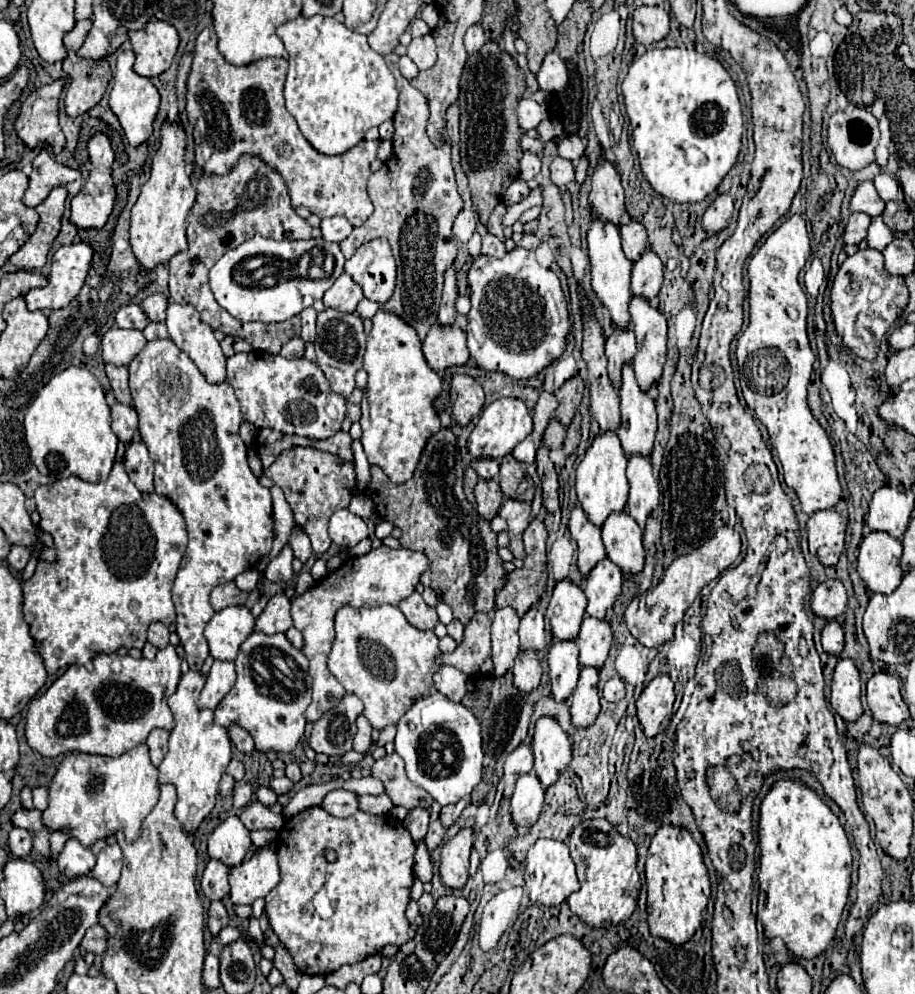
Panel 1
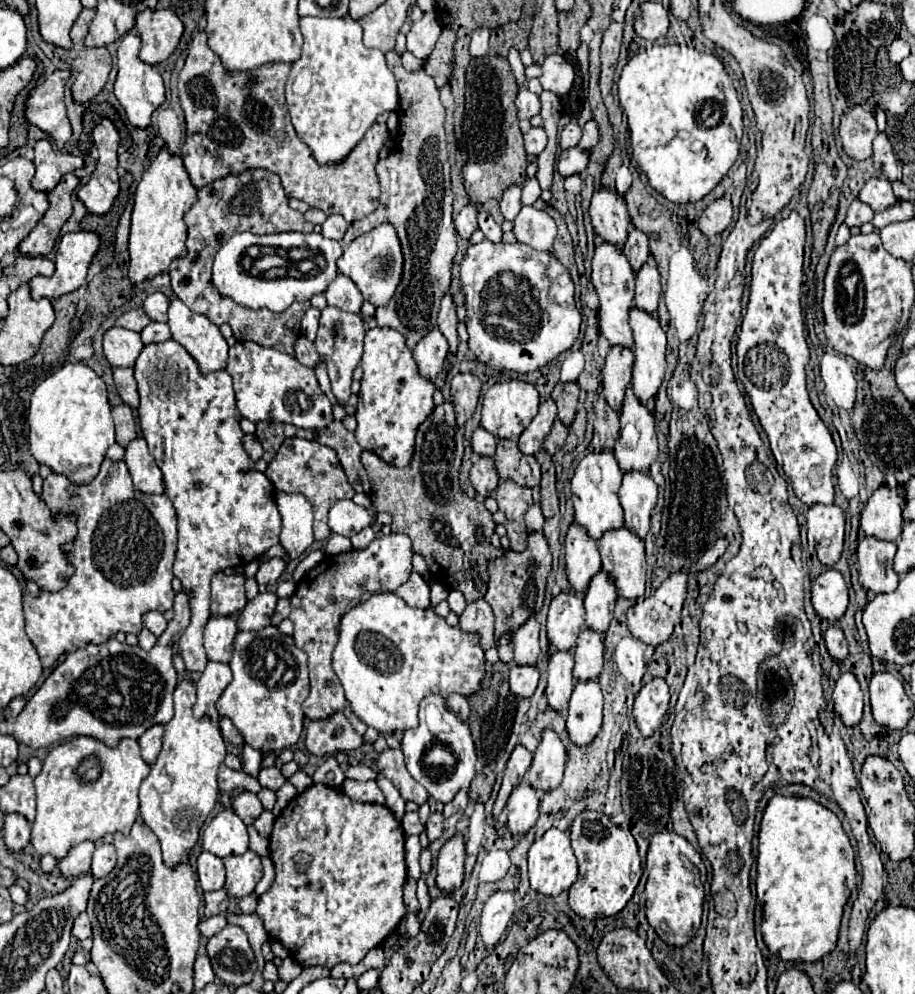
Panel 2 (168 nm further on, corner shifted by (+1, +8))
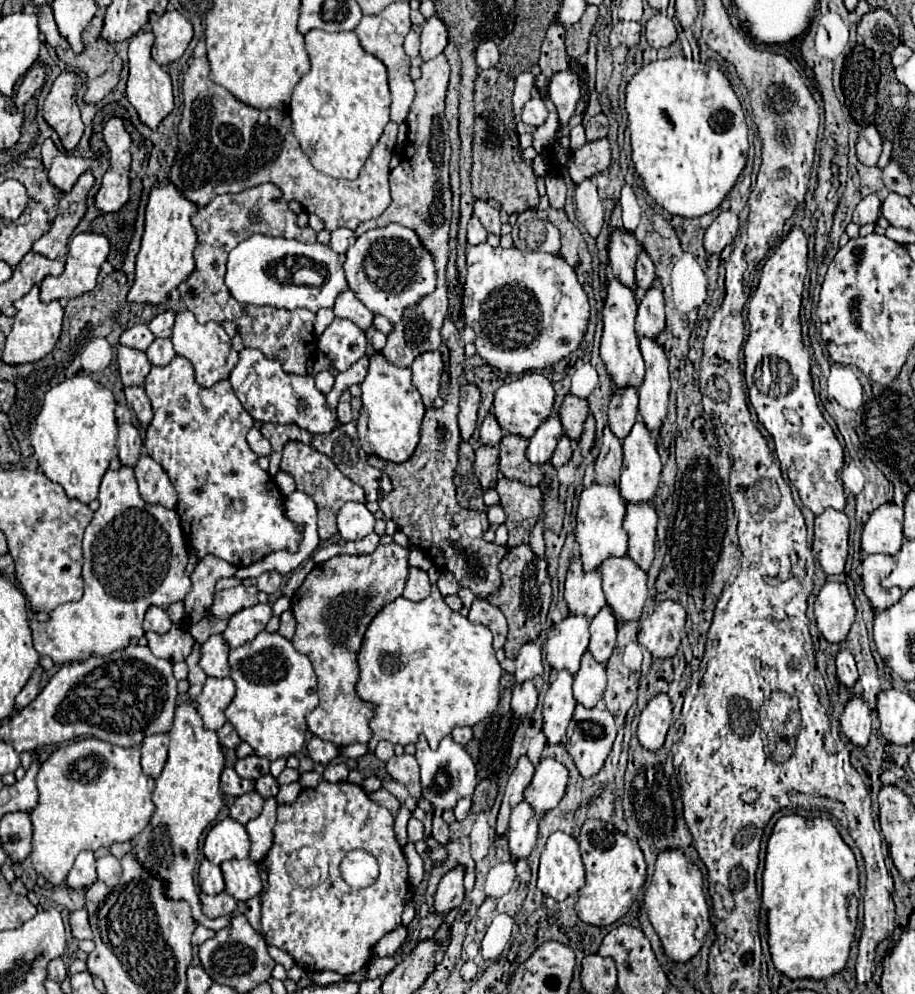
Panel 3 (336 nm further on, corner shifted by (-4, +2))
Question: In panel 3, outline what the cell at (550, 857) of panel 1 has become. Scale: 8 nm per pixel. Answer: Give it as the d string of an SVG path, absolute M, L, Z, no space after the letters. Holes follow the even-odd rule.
M565 832L549 836L541 852L537 888L557 902L575 894L585 884L585 868L579 854L579 844Z

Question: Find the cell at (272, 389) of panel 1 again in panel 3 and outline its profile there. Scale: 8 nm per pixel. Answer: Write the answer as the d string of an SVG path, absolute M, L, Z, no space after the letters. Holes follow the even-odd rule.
M245 348L239 352L239 362L229 376L237 398L243 408L257 422L275 422L275 424L297 424L311 434L331 432L335 424L335 416L325 402L325 396L315 388L311 376L285 374L277 360L265 358L259 350Z

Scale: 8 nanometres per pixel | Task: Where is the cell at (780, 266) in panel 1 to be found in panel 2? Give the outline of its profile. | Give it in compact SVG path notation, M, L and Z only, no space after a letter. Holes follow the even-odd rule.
M796 210L776 222L772 232L760 240L752 258L750 300L740 326L736 354L738 378L768 436L776 462L792 480L794 494L806 506L812 506L834 504L832 472L836 468L836 444L806 392L804 370L810 360L810 350L804 336L801 306L804 240L804 218Z

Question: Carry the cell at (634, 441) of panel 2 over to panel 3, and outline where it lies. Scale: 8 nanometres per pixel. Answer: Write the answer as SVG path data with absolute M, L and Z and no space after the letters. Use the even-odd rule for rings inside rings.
M637 420L631 434L623 440L623 468L619 492L629 504L653 500L661 476L661 460L647 426Z

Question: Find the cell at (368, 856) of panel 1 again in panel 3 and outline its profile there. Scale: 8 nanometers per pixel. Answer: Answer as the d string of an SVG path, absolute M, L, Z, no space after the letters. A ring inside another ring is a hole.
M323 780L317 788L305 788L305 790L301 790L299 798L297 798L293 804L281 804L281 806L277 808L277 824L275 824L273 829L273 846L271 846L271 850L267 852L267 856L263 858L263 864L265 864L265 868L267 868L267 890L261 894L261 930L263 930L263 934L265 934L265 942L267 942L269 946L277 946L277 948L281 948L283 952L287 952L289 956L293 956L295 964L301 966L301 968L307 970L307 972L333 970L333 972L337 972L337 974L353 974L353 972L357 972L359 968L363 968L363 966L369 962L369 958L371 958L371 948L377 944L377 940L379 940L383 934L391 932L393 928L397 928L397 926L401 924L401 912L403 912L403 906L405 906L405 904L403 904L403 896L405 896L407 890L409 890L409 886L407 886L407 860L405 860L405 854L403 854L401 846L399 846L397 840L395 840L393 820L395 820L395 818L393 818L393 814L391 814L387 808L375 804L375 802L365 794L365 790L363 790L361 786L351 784L351 782L337 782L337 784L331 784L331 782L325 782L325 780ZM355 848L363 848L363 850L371 852L371 854L377 858L379 868L381 868L381 874L379 874L377 882L375 882L373 886L365 888L365 890L353 890L349 884L343 882L341 872L339 872L341 860L345 858L345 854L347 854L349 850L355 850Z

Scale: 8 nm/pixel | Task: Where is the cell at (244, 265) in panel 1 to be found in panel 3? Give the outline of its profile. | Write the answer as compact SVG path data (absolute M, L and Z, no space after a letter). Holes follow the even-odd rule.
M253 234L251 238L243 240L237 248L229 252L225 284L231 296L243 304L253 304L253 306L269 304L275 308L287 308L287 310L305 308L305 310L317 312L319 308L333 308L335 298L349 288L345 280L345 272L343 272L343 260L345 258L341 254L335 254L329 246L319 242L303 244L299 240ZM295 258L307 258L309 268L321 272L325 282L321 286L295 284L293 282Z

